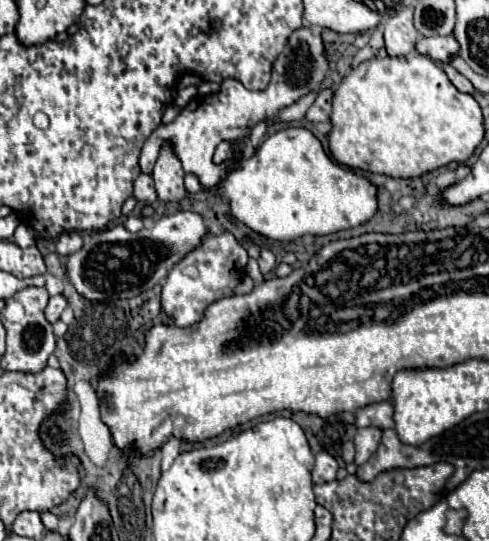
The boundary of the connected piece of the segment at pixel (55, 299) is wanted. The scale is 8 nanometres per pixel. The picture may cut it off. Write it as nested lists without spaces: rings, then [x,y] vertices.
[[[52,296],[50,302],[48,302],[48,306],[46,306],[46,318],[54,324],[56,320],[60,320],[60,314],[62,314],[62,310],[66,306],[68,306],[68,302],[66,302],[64,296]]]

